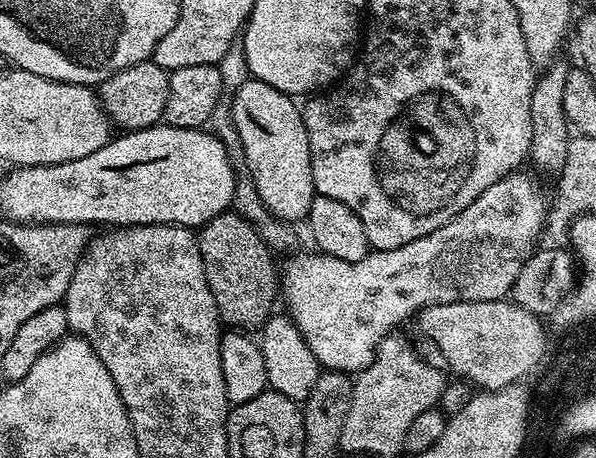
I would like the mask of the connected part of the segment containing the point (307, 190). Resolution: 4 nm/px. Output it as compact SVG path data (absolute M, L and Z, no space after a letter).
M253 77L246 78L244 85L233 88L232 95L234 95L234 99L229 100L230 112L236 133L240 135L244 149L245 170L250 170L250 179L254 182L253 194L278 219L293 225L305 220L306 215L310 212L310 206L316 192L312 181L308 129L302 120L299 104L294 104L297 102L291 96L285 95L280 89Z

